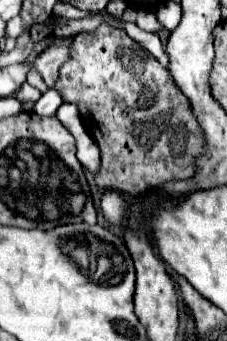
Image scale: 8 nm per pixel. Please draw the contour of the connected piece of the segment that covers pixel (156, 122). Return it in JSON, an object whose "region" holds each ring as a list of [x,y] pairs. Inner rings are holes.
{"region":[[[101,24],[91,34],[77,34],[71,46],[71,60],[61,66],[55,88],[65,102],[79,108],[87,132],[101,148],[103,166],[95,174],[99,188],[139,196],[163,182],[193,176],[193,162],[203,152],[205,142],[191,104],[171,84],[169,70],[123,30]],[[131,160],[137,160],[137,166],[123,166],[131,164]]]}

